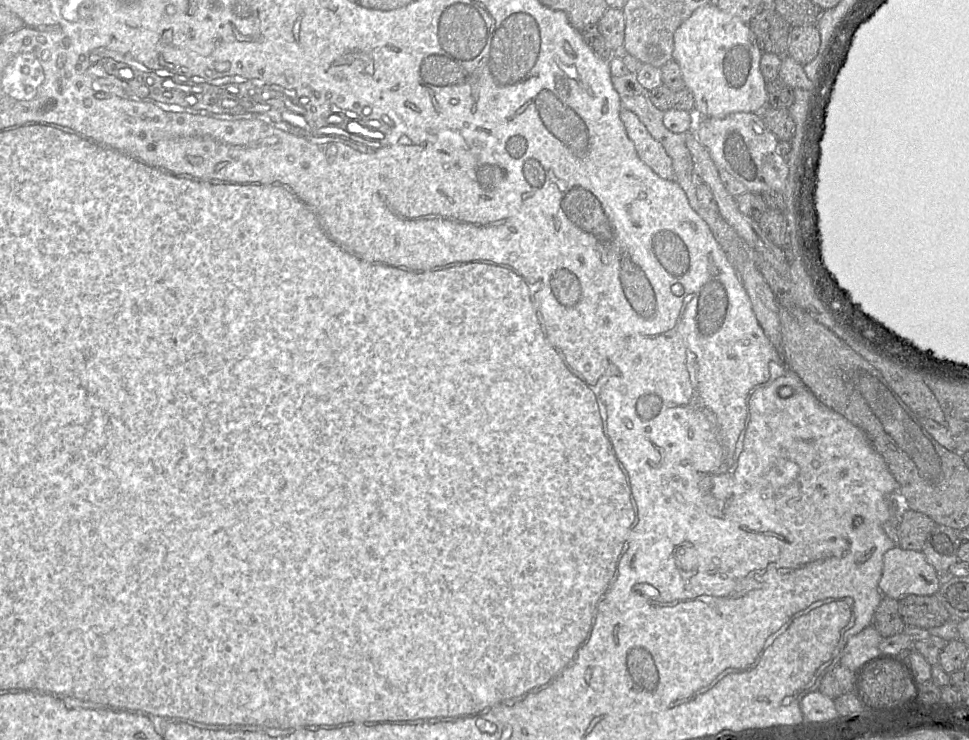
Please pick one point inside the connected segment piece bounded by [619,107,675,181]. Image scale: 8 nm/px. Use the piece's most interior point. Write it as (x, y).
(650, 151)

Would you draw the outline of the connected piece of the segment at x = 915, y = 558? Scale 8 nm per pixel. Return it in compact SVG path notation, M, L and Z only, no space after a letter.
M895 546L883 556L878 583L882 597L898 601L907 595L935 595L941 583L942 578L927 563L923 551Z

